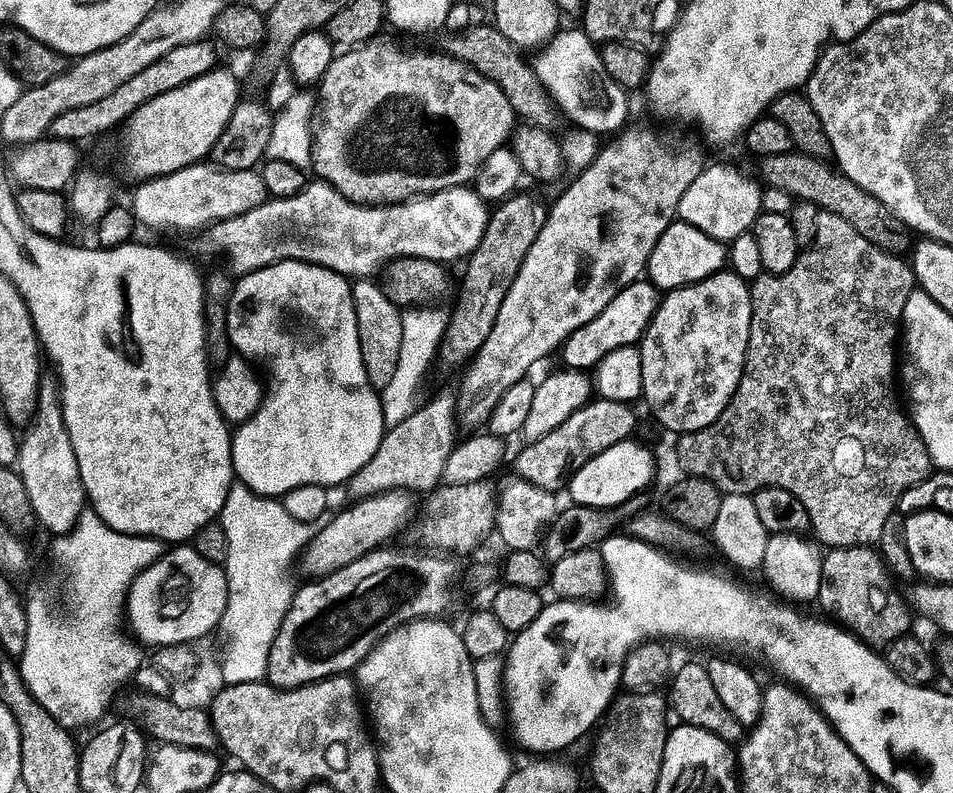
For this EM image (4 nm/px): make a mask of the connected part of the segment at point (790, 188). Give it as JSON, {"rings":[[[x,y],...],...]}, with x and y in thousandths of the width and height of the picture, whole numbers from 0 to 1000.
{"rings":[[[826,194],[804,198],[797,208],[800,208],[797,217],[803,227],[801,231],[806,237],[824,241],[825,245],[831,247],[832,253],[839,256],[841,252],[844,257],[853,257],[856,265],[874,267],[879,270],[879,275],[888,275],[888,280],[892,280],[892,285],[896,285],[896,290],[900,290],[905,300],[917,305],[917,310],[921,310],[927,318],[949,320],[949,317],[951,319],[954,317],[959,303],[955,289],[930,260],[925,260],[921,250],[905,240],[905,235],[900,235],[885,217],[876,211],[871,212],[870,206],[852,197]]]}

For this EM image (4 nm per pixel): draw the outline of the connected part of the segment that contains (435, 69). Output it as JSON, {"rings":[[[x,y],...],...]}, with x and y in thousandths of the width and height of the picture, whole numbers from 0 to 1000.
{"rings":[[[365,64],[354,69],[342,88],[340,100],[334,106],[336,126],[331,127],[327,144],[327,206],[326,211],[337,228],[350,235],[365,252],[374,257],[402,260],[405,257],[423,257],[426,252],[434,252],[438,247],[451,247],[455,242],[464,242],[467,237],[486,237],[494,233],[503,219],[504,212],[519,190],[528,188],[536,178],[539,163],[544,156],[541,140],[535,134],[531,119],[517,101],[512,101],[505,91],[496,88],[493,81],[485,81],[469,68],[448,71],[441,66],[438,71],[427,68],[411,71],[411,66],[382,66],[382,71],[369,71]]]}

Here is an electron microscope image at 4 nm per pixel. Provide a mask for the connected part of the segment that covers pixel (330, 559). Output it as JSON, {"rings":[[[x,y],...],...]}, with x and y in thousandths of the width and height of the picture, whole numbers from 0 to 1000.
{"rings":[[[430,619],[405,620],[388,627],[386,631],[370,634],[362,646],[355,647],[353,652],[349,649],[337,665],[332,681],[324,687],[318,700],[317,714],[319,709],[319,716],[325,724],[324,728],[345,726],[367,714],[367,709],[376,709],[376,704],[380,704],[386,696],[410,687],[414,682],[411,680],[416,675],[419,677],[438,649],[439,636],[435,636],[432,629],[434,625]]]}

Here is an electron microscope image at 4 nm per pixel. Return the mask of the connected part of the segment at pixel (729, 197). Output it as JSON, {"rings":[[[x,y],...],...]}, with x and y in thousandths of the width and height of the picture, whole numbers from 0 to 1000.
{"rings":[[[740,211],[724,240],[715,252],[712,276],[719,282],[737,290],[745,300],[757,305],[769,305],[781,294],[788,294],[800,269],[800,237],[772,212]]]}

